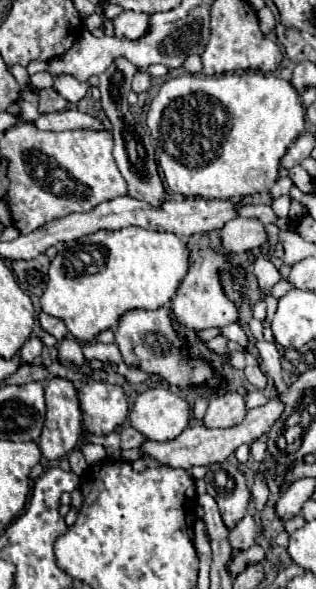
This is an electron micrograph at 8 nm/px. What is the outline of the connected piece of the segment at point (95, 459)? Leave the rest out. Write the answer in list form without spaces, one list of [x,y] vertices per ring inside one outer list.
[[[94,444],[83,445],[81,451],[89,465],[98,465],[100,461],[102,463],[107,455],[103,446]]]

